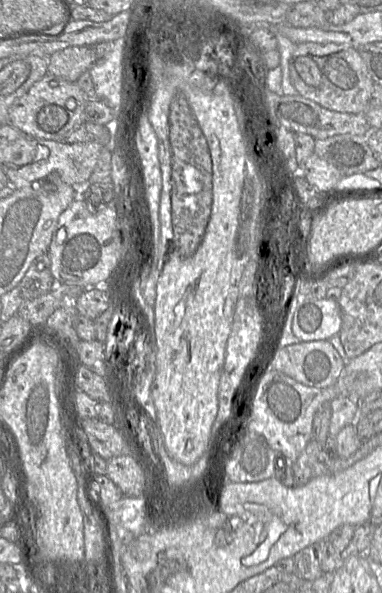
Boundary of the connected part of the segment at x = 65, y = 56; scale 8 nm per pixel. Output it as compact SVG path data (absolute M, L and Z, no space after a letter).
M94 46L68 47L48 58L48 73L68 82L77 82L97 60Z

